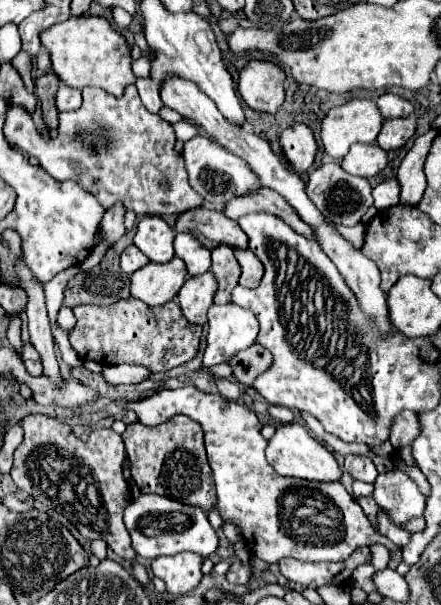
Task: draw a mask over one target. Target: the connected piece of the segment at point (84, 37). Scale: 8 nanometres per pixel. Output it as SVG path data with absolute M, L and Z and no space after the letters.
M71 16L41 32L41 44L51 54L51 68L59 80L71 88L97 86L113 96L121 96L127 84L135 82L131 72L131 56L125 38L99 16Z

